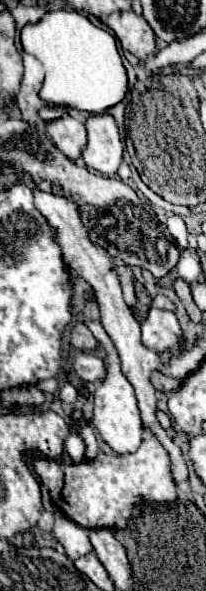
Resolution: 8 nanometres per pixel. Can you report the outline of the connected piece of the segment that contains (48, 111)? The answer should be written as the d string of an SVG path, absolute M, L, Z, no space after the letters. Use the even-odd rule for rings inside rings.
M44 105L42 109L40 109L40 117L48 123L48 121L54 121L54 119L60 119L60 117L64 117L68 113L68 109L66 107L52 107L52 105Z

